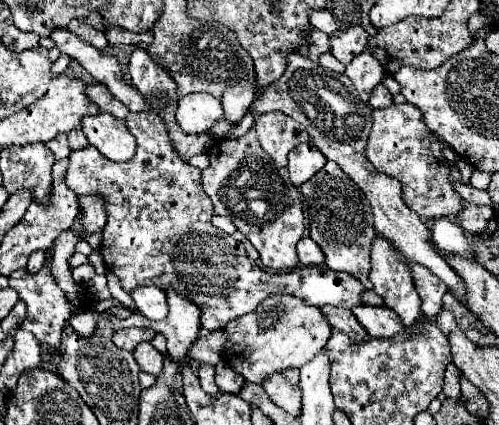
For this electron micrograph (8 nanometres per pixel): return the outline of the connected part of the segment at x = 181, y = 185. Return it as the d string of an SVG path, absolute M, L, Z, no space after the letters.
M150 110L142 114L128 114L124 122L136 138L134 158L126 162L112 162L106 156L102 156L94 146L88 146L86 150L76 150L70 154L66 184L78 196L100 194L104 198L108 222L102 228L100 252L104 256L106 266L110 268L110 272L116 274L126 292L132 292L136 286L158 286L162 290L170 286L178 288L178 292L190 296L190 300L194 300L200 306L200 324L206 330L224 328L228 320L256 310L256 306L272 294L298 296L304 300L306 306L316 308L322 308L326 304L340 308L352 308L362 304L360 294L364 292L364 288L358 284L358 280L346 276L344 272L334 272L326 266L302 266L294 268L292 272L274 274L262 270L260 266L254 266L254 262L246 256L244 246L240 246L232 236L212 226L212 202L202 190L200 170L182 162L182 158L170 144L170 136L166 132L162 118L154 110Z

